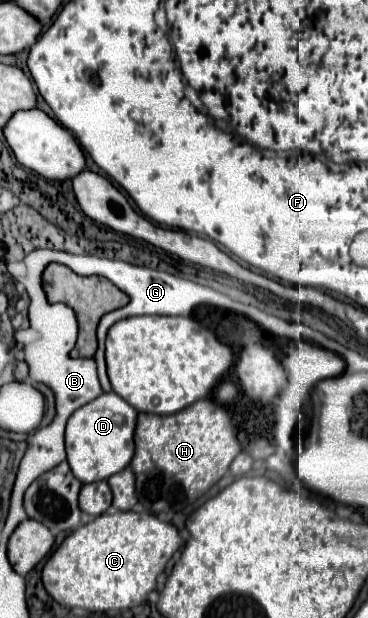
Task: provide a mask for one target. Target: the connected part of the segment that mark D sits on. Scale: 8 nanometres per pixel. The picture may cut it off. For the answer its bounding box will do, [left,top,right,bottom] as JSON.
[66,392,136,482]

